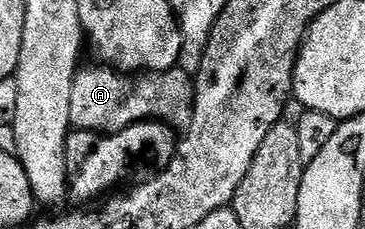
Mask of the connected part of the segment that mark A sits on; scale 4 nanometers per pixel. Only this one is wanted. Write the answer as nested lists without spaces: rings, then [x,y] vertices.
[[[101,64],[94,67],[94,70],[78,69],[75,76],[75,84],[71,88],[72,129],[114,134],[136,122],[166,122],[174,128],[184,128],[191,124],[194,75],[180,68],[122,72]]]

